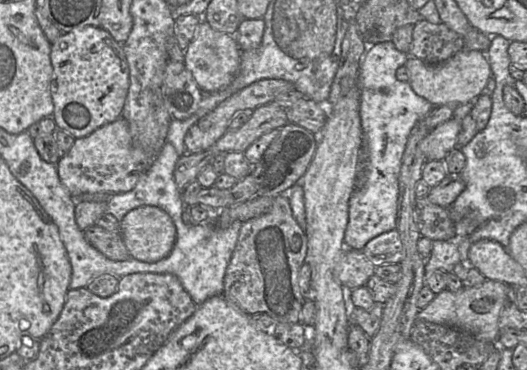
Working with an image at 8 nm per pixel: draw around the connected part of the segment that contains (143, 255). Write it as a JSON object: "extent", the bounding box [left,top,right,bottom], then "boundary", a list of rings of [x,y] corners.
{"extent":[120,206,176,263],"boundary":[[[139,206],[120,221],[123,242],[136,260],[154,263],[167,257],[176,241],[176,227],[164,210]]]}

